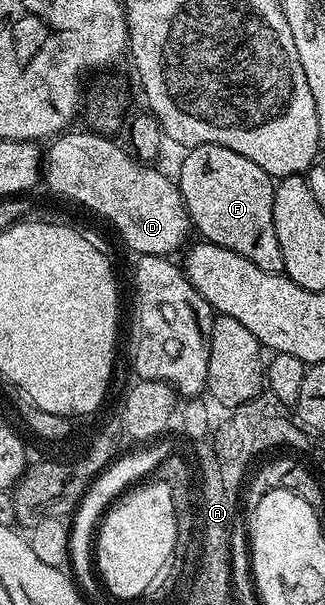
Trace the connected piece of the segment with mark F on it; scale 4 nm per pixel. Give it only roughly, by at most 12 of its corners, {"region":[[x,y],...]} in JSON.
{"region":[[195,145],[176,184],[197,236],[282,273],[275,178]]}

